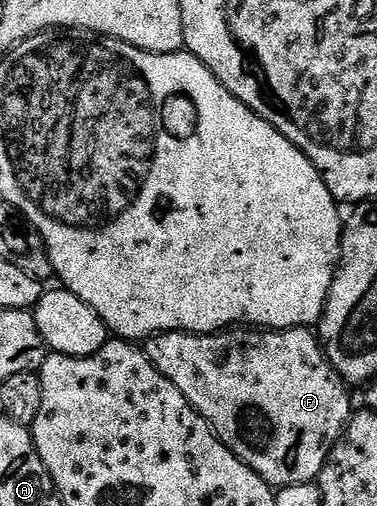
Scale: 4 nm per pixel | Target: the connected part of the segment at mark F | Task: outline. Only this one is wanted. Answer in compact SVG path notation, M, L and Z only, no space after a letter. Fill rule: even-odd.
M235 326L205 334L160 332L145 341L144 351L152 366L206 419L222 444L275 489L317 481L328 454L352 415L351 389L330 365L310 328L255 330L250 326Z

